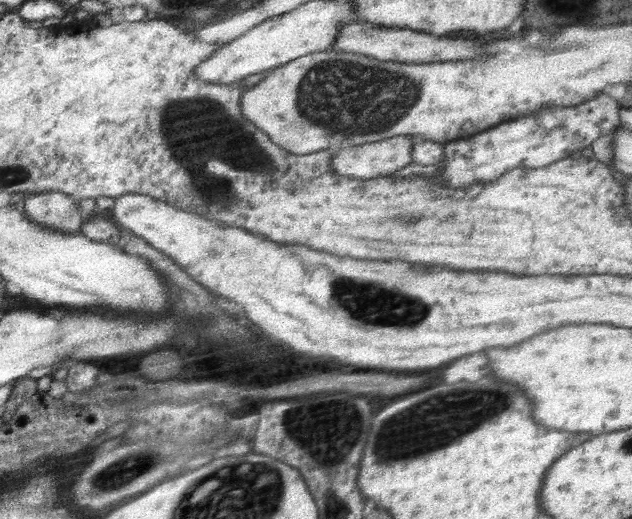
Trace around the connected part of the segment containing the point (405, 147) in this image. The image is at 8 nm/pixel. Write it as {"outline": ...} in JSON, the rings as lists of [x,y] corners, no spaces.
{"outline":[[[396,136],[347,148],[334,154],[331,163],[341,176],[372,179],[391,176],[414,161],[415,138]]]}

